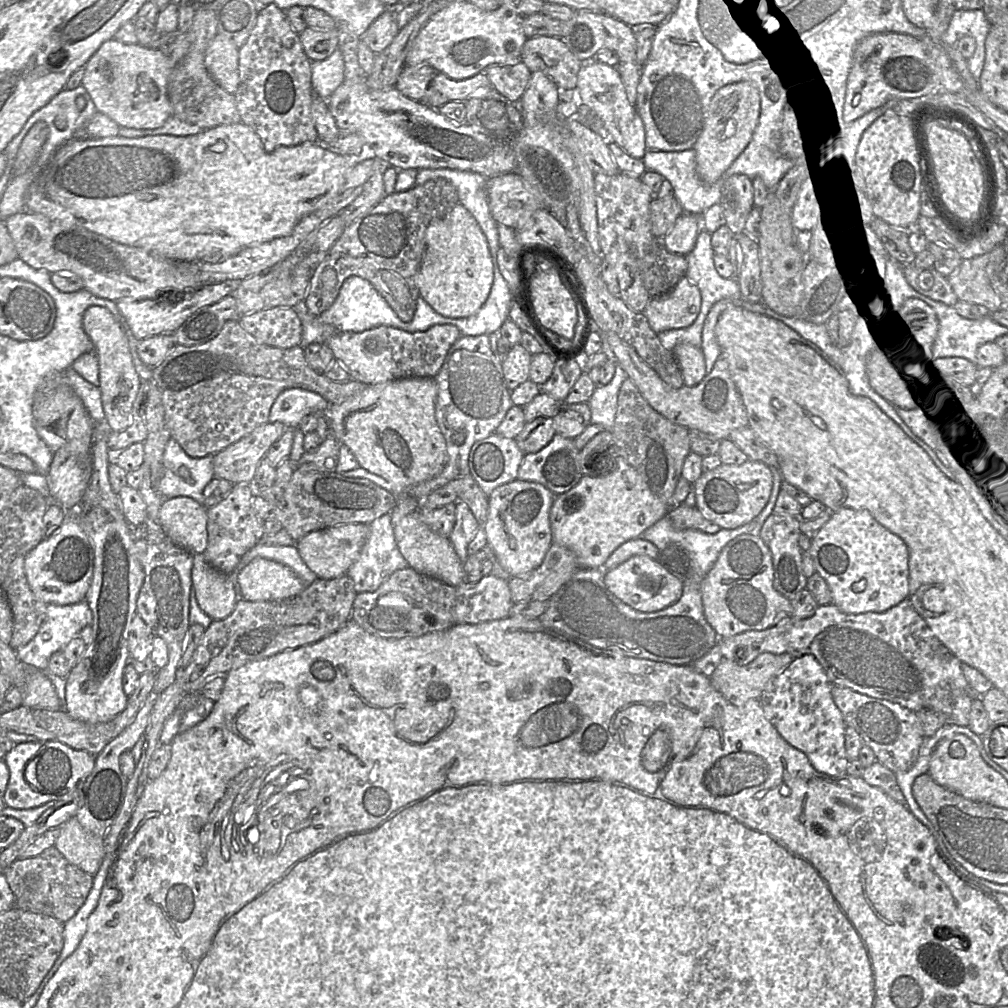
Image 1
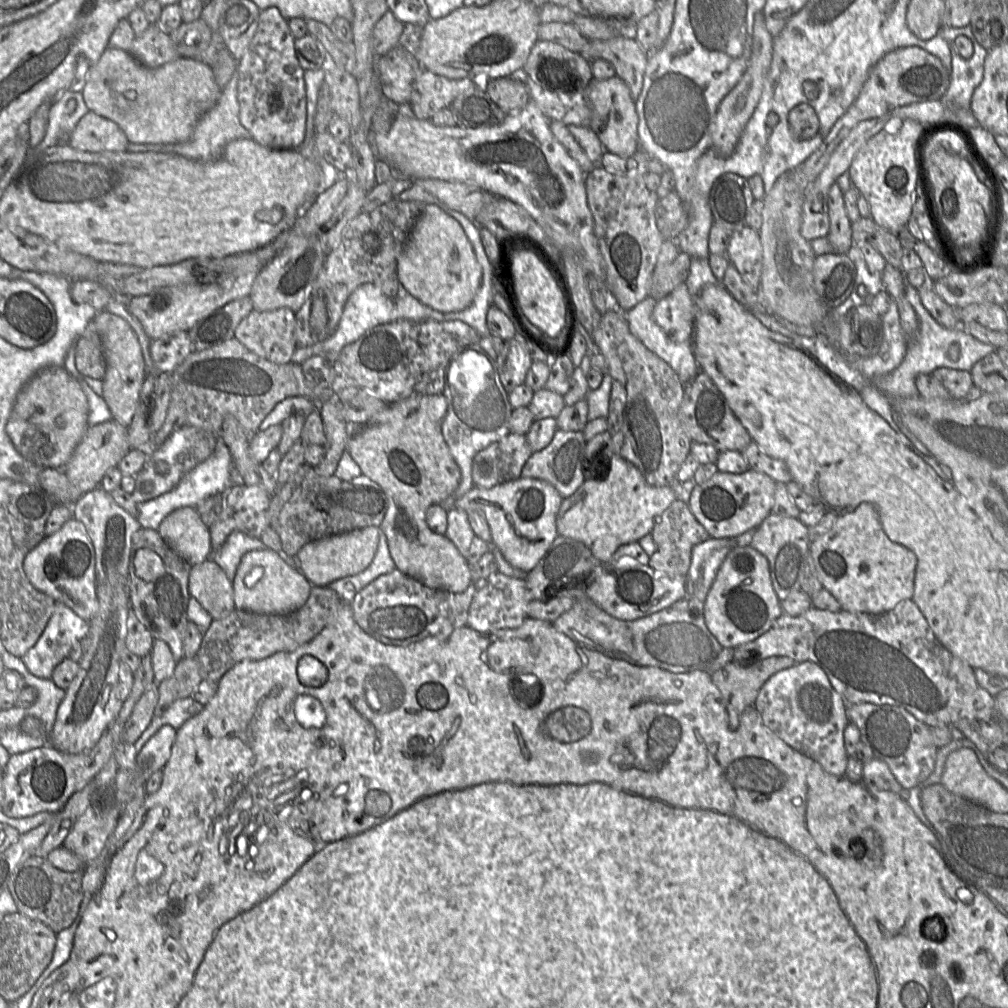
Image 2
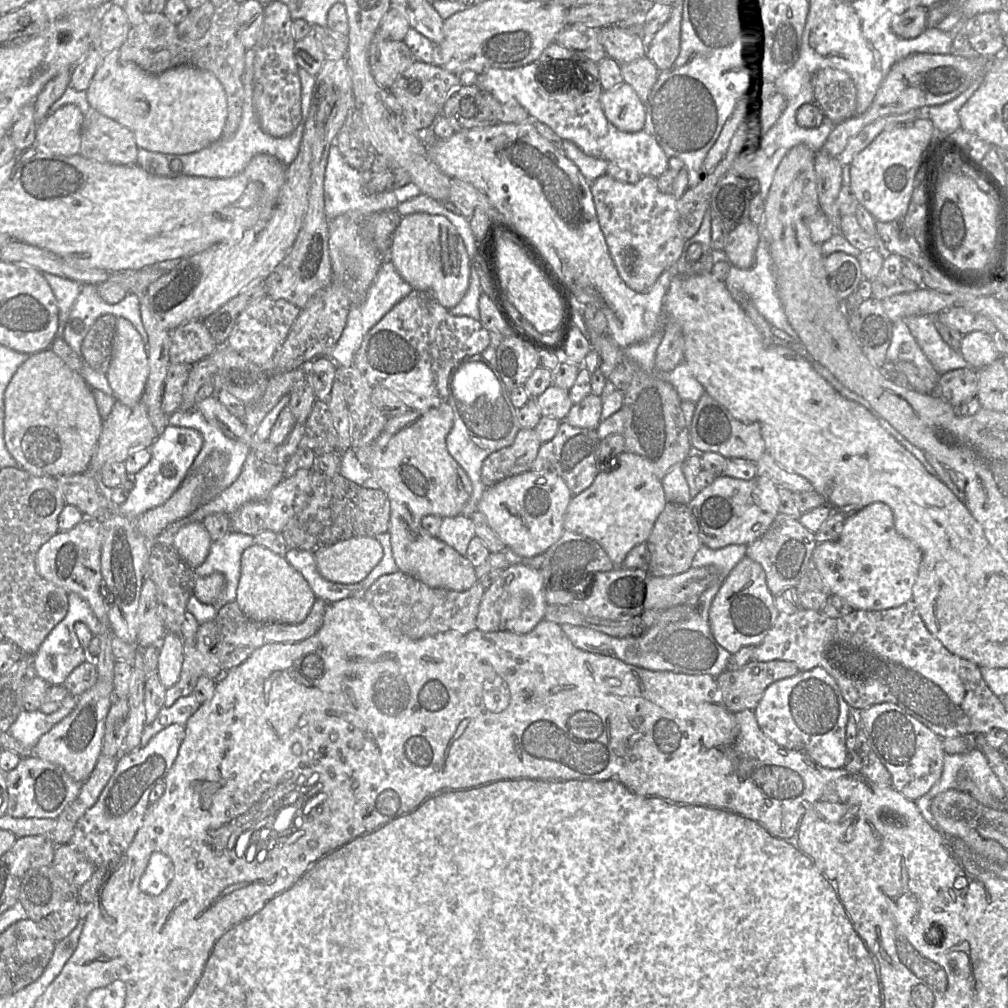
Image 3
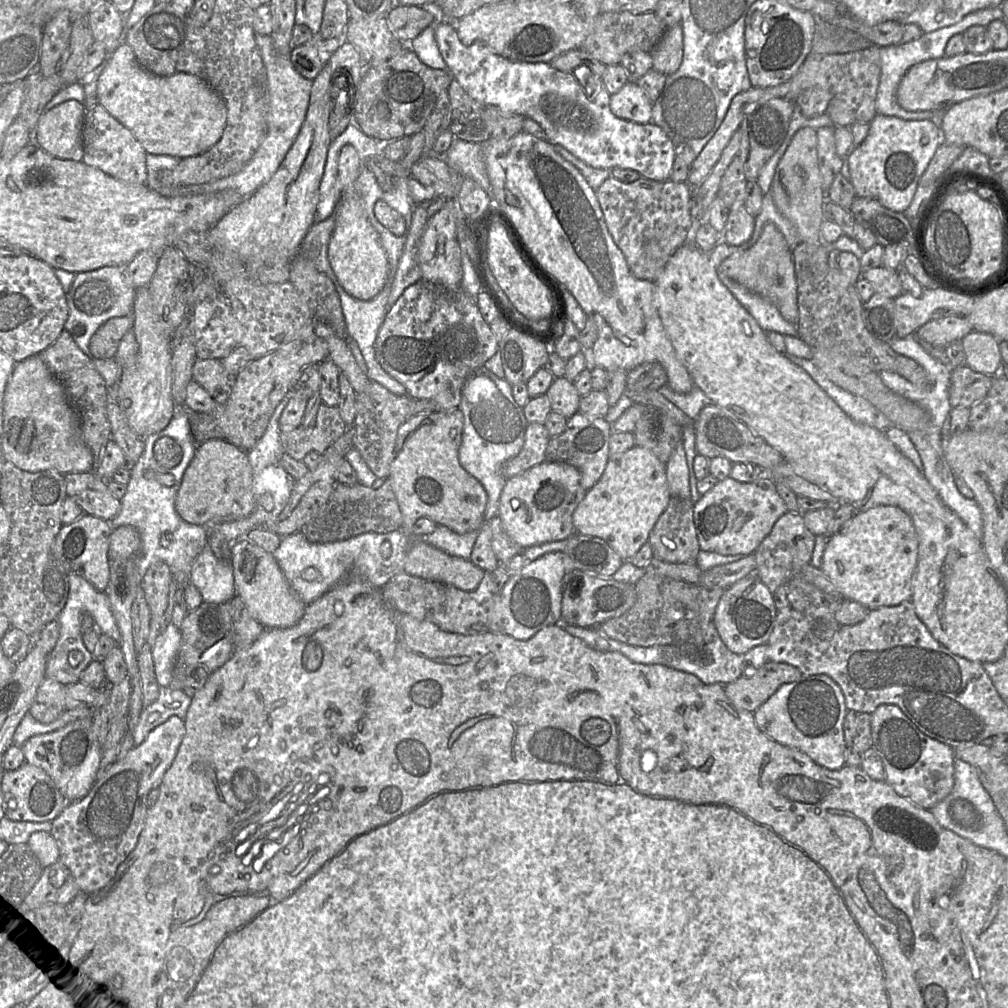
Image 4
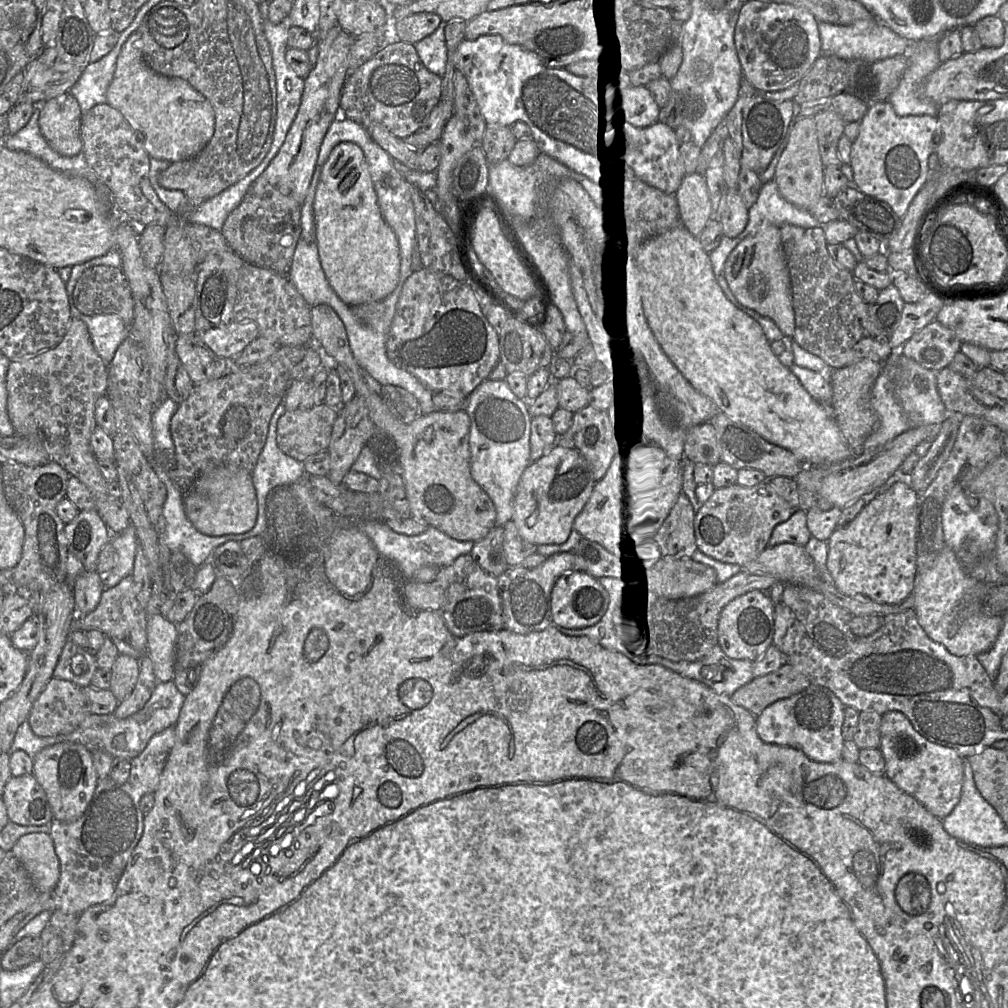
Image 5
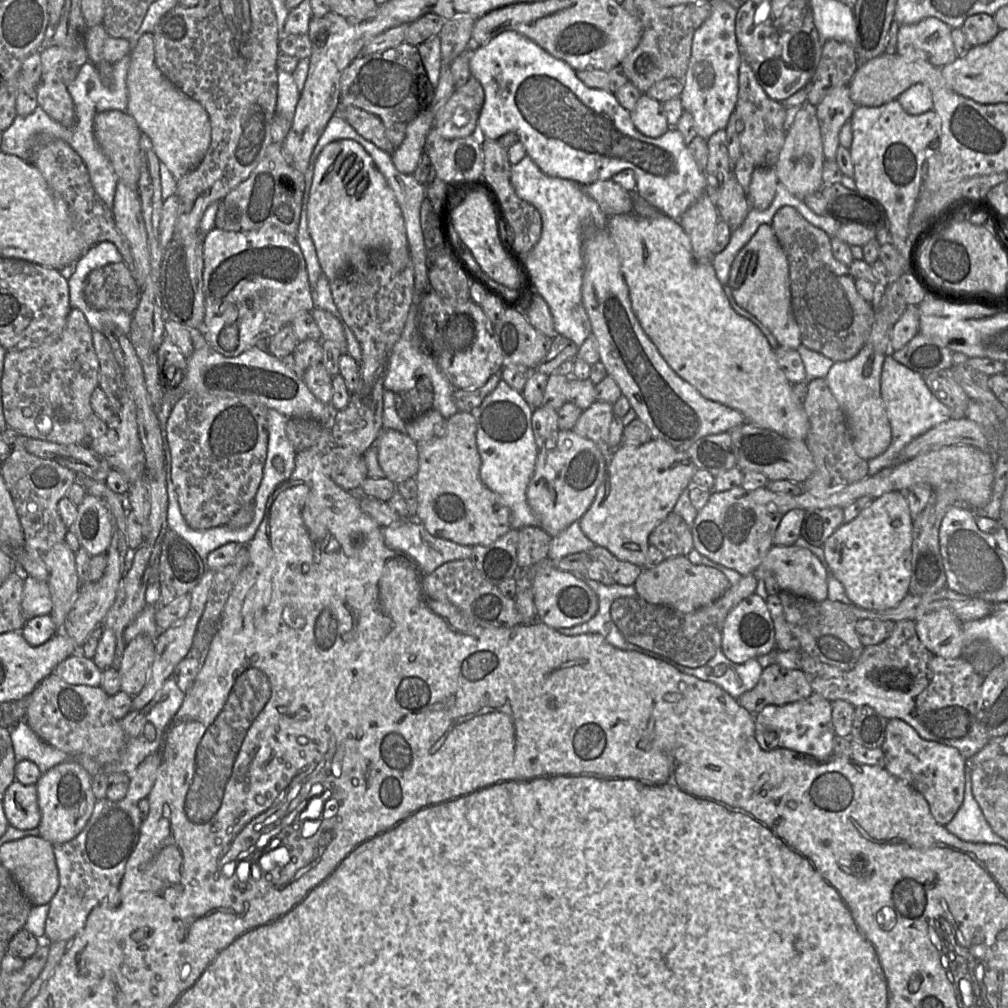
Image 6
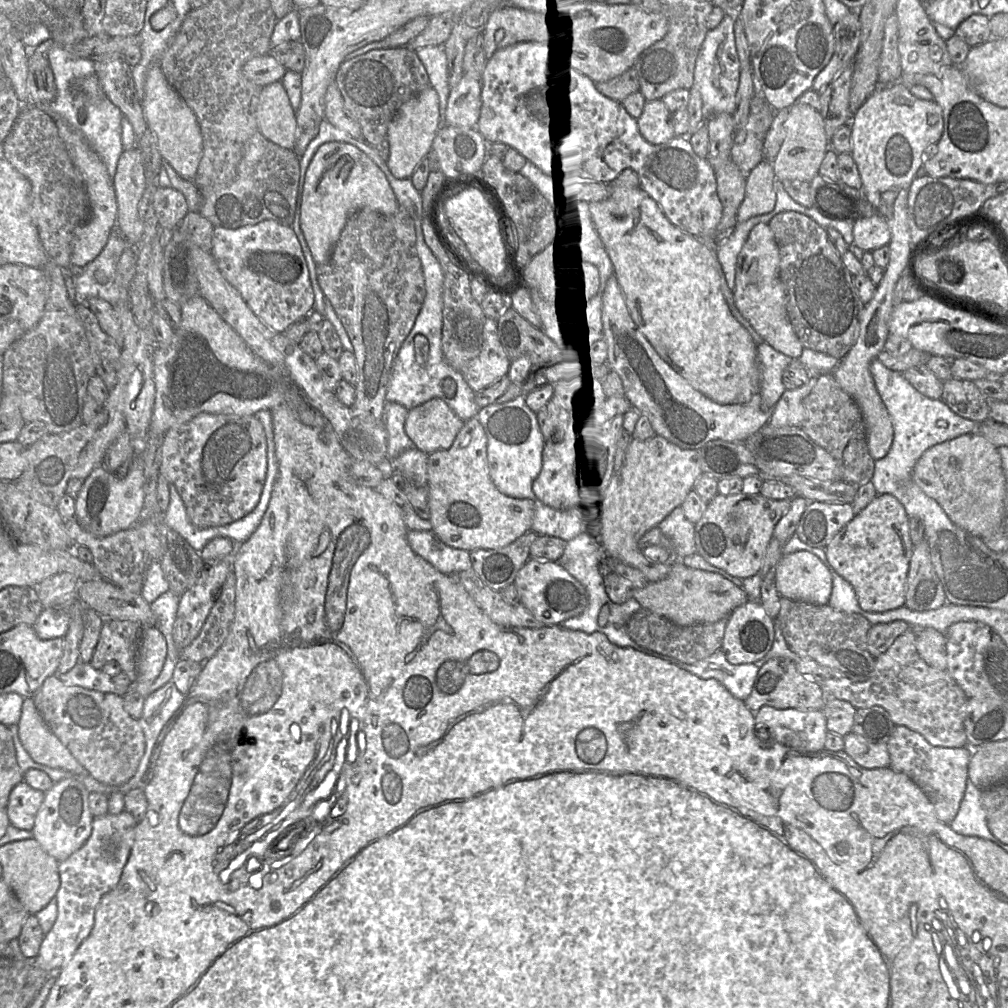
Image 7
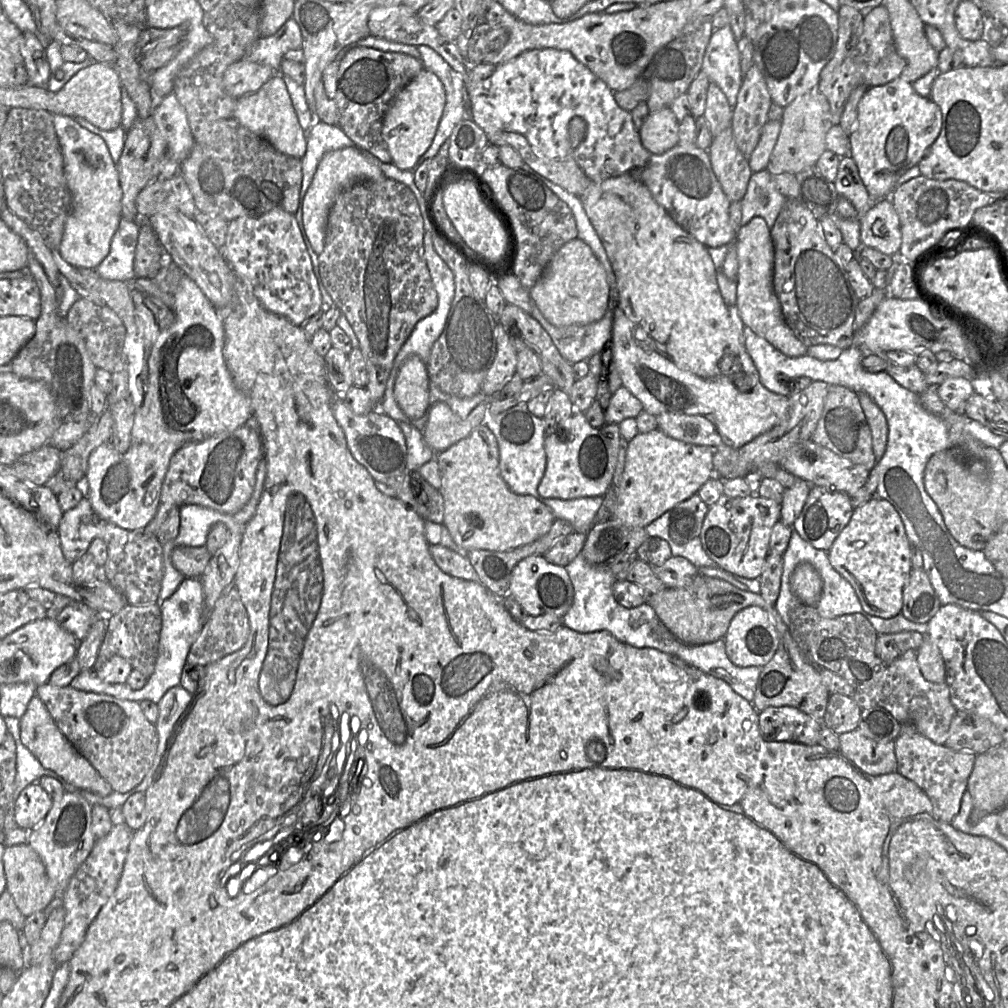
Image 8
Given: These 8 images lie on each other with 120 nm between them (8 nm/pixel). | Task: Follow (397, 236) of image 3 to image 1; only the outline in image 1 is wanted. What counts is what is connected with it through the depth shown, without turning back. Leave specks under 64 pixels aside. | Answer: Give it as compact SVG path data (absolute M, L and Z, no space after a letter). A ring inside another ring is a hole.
M458 203L446 216L430 222L425 242L424 257L415 276L420 296L447 318L475 314L487 300L494 279L488 242L476 219Z

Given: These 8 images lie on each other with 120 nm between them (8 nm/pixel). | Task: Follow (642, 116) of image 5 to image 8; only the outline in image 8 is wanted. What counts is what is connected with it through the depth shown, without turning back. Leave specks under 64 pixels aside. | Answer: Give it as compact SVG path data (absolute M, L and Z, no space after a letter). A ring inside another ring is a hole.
M670 108L649 116L639 129L643 147L651 154L662 154L679 144L679 121Z

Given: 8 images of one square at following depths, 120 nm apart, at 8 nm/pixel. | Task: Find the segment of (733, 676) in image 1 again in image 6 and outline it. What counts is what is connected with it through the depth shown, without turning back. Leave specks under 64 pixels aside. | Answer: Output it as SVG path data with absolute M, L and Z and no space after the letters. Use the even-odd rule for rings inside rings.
M770 664L763 669L757 684L737 701L753 715L768 705L785 705L804 700L813 689L801 669Z

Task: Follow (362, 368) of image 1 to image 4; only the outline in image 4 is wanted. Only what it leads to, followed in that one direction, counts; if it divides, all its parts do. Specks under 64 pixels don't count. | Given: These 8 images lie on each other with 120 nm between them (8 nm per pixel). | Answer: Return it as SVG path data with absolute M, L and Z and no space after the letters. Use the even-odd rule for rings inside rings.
M424 279L408 286L389 309L374 344L377 361L406 388L408 396L427 399L437 406L438 411L459 406L467 380L499 350L498 346L499 341L484 320L476 297L461 288L448 289L440 283Z

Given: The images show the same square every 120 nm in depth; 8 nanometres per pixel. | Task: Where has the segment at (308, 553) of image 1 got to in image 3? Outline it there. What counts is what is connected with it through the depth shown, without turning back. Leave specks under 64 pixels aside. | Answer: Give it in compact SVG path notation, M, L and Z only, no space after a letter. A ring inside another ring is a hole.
M373 536L353 537L314 551L323 578L354 584L362 581L381 561L384 551Z

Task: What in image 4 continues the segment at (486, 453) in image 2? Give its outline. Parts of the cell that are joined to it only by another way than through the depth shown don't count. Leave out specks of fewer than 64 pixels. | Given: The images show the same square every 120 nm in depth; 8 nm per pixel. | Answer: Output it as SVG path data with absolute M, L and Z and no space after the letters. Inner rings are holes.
M528 423L521 451L505 461L501 474L509 479L545 461L545 452L550 441L544 424Z

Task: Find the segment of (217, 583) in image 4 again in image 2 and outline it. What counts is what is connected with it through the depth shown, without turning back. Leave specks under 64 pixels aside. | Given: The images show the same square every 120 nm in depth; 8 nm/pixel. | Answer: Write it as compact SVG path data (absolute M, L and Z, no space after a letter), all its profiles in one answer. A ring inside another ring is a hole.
M233 531L219 549L212 550L209 558L216 562L233 582L242 557L249 551L266 548L261 538L253 538L243 532Z

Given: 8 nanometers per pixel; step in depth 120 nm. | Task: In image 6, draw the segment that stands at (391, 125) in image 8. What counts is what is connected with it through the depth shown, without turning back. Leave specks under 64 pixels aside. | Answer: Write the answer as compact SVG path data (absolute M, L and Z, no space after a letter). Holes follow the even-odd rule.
M430 107L423 108L408 123L405 137L391 154L395 168L404 174L413 174L424 152L427 134L434 127L435 116Z

